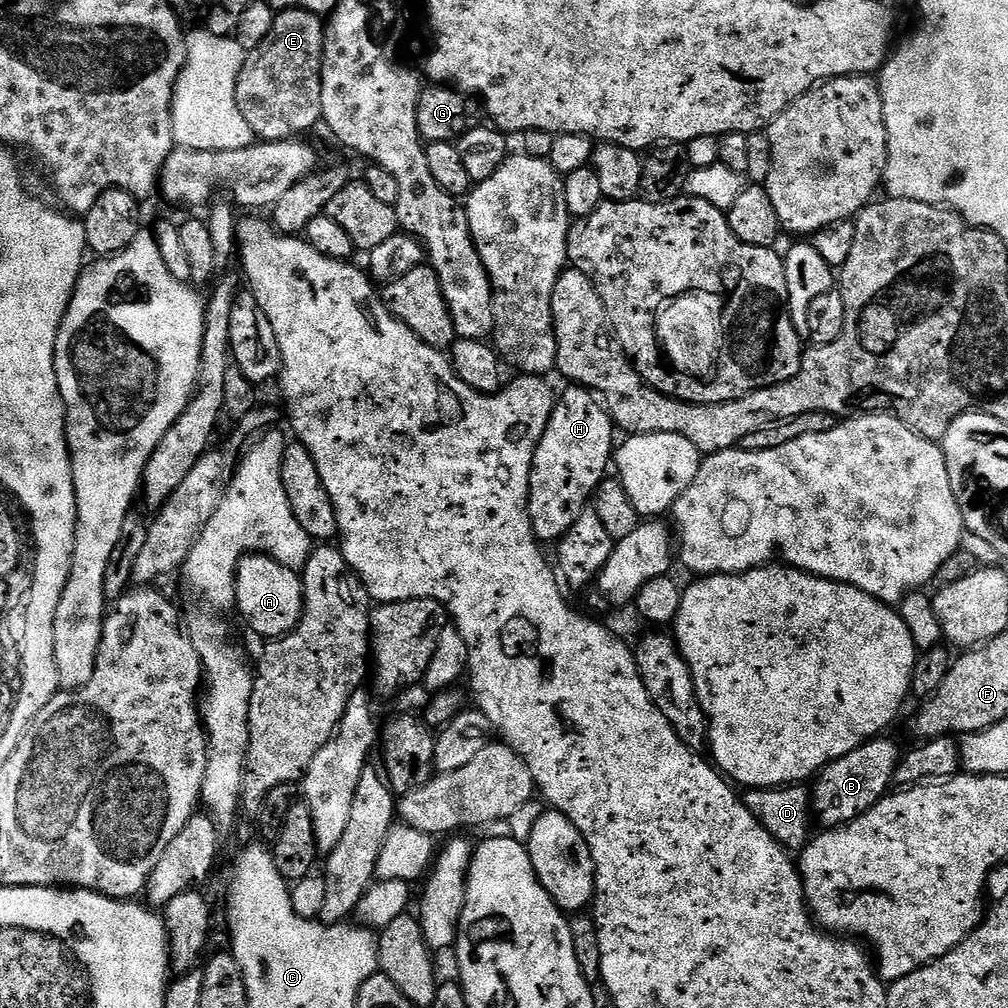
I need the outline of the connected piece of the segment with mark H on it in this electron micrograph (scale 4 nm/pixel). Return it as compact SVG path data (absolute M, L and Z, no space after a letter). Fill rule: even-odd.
M568 386L564 393L562 391L559 393L556 408L546 426L544 436L536 447L530 470L528 513L537 540L559 542L568 533L570 526L574 526L574 522L578 522L578 518L582 518L582 514L589 511L590 501L596 495L596 487L606 479L607 472L604 471L607 470L608 464L610 468L613 463L616 436L618 437L618 432L612 423L612 415L598 399L596 393L579 386Z

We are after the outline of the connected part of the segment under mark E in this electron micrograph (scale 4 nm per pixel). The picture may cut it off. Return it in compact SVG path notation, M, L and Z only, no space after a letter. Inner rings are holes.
M285 8L272 18L270 34L244 57L236 101L257 141L295 140L322 120L324 24L315 12Z

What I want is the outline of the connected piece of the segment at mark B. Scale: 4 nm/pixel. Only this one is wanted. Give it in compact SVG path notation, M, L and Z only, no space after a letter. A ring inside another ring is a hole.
M873 738L816 773L810 788L812 814L821 829L841 828L844 824L854 822L889 795L891 788L888 787L893 787L896 779L896 765L900 763L902 748L894 741L884 739Z

